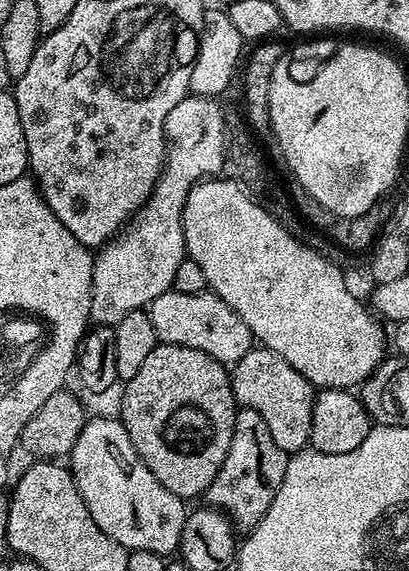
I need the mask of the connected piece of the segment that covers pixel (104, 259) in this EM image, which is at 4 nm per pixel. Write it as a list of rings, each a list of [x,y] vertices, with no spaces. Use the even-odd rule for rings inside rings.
[[[187,94],[166,119],[166,165],[162,167],[160,178],[146,199],[146,203],[130,217],[125,228],[114,239],[103,244],[94,256],[92,270],[92,294],[90,295],[90,318],[95,325],[113,326],[124,318],[124,314],[145,309],[160,294],[171,291],[174,287],[176,269],[180,262],[188,259],[182,215],[188,194],[197,184],[207,178],[214,178],[223,171],[225,155],[228,148],[226,130],[226,112],[218,105],[217,99],[209,96]]]

